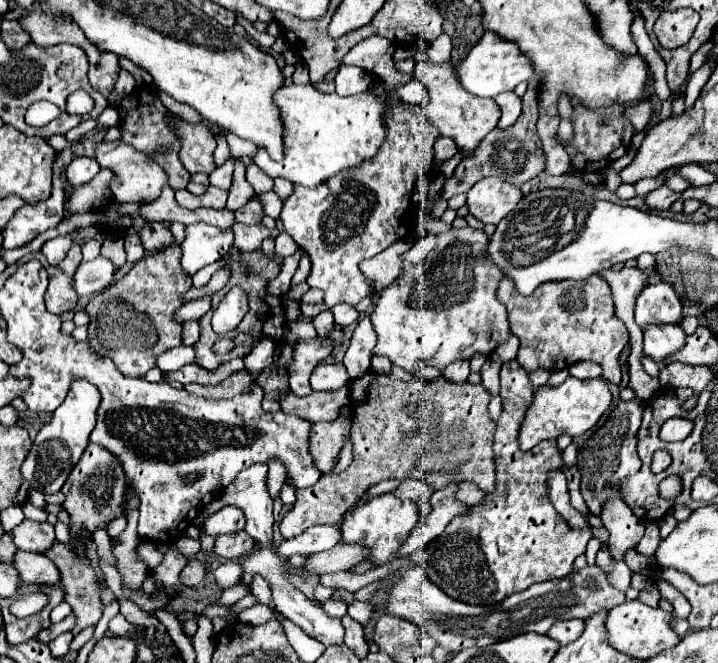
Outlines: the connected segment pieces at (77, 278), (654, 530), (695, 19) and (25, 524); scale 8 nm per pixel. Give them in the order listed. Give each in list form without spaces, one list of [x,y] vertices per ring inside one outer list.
[[[102,255],[92,261],[82,261],[82,265],[78,265],[76,273],[72,275],[72,287],[78,297],[96,295],[114,283],[114,273],[114,265]]]
[[[648,523],[642,541],[636,545],[636,551],[638,553],[654,553],[658,543],[660,543],[660,531],[658,531],[658,527],[654,523]]]
[[[690,8],[662,13],[654,25],[654,33],[662,47],[676,49],[690,41],[699,22],[699,14]]]
[[[24,519],[20,525],[16,525],[10,531],[10,535],[18,549],[44,553],[48,549],[48,545],[52,545],[52,541],[54,541],[54,527],[48,523]]]

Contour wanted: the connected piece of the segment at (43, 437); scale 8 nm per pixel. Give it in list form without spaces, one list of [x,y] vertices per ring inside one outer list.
[[[74,379],[70,385],[70,391],[64,399],[64,403],[54,411],[54,417],[48,425],[40,429],[40,433],[34,439],[34,445],[22,465],[22,477],[30,483],[30,487],[42,491],[42,493],[56,493],[62,489],[66,477],[82,457],[88,437],[96,425],[96,409],[100,405],[100,391],[84,381]]]

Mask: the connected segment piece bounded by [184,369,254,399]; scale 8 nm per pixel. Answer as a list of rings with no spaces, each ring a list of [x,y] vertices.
[[[242,369],[240,373],[234,373],[230,379],[226,379],[224,383],[216,385],[216,387],[202,387],[202,385],[186,385],[184,389],[188,393],[200,395],[204,399],[226,399],[226,397],[234,397],[240,395],[244,391],[250,391],[254,379]]]

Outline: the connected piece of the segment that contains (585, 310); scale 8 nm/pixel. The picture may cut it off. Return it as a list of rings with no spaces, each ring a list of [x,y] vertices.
[[[592,275],[584,281],[556,281],[540,285],[532,297],[520,297],[520,293],[512,289],[512,281],[502,279],[496,297],[508,311],[510,331],[520,339],[516,359],[526,371],[554,371],[578,361],[594,361],[602,367],[606,381],[620,385],[622,369],[618,355],[628,345],[630,337],[624,323],[614,315],[614,301],[608,283],[602,277]]]

